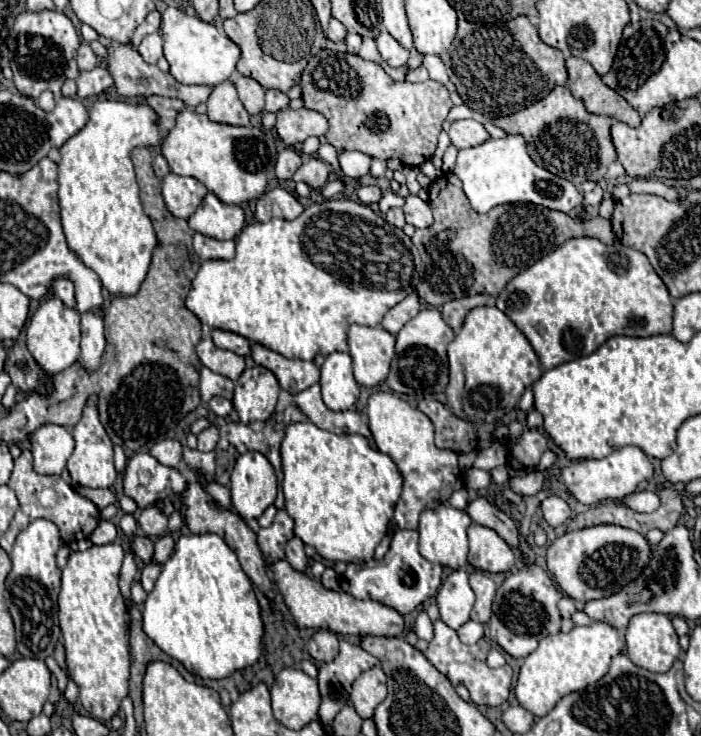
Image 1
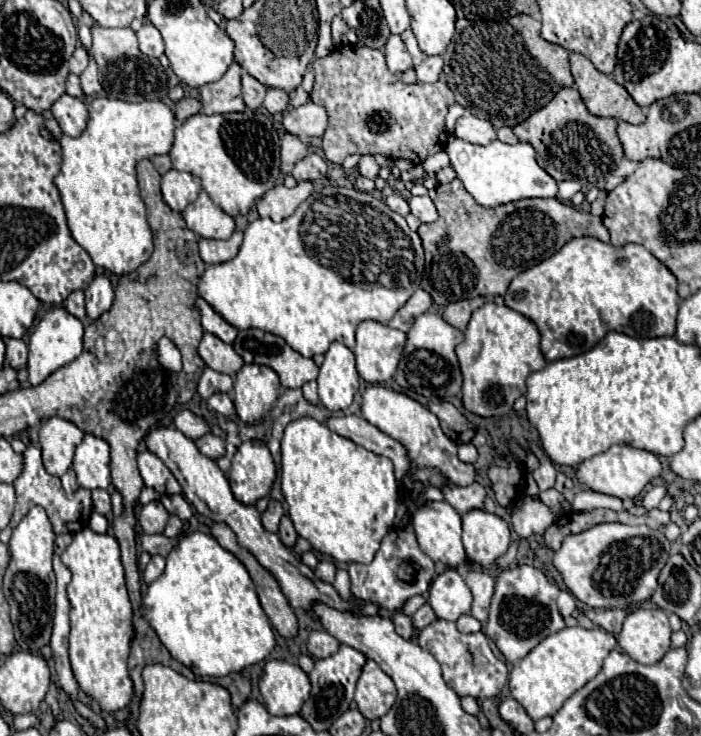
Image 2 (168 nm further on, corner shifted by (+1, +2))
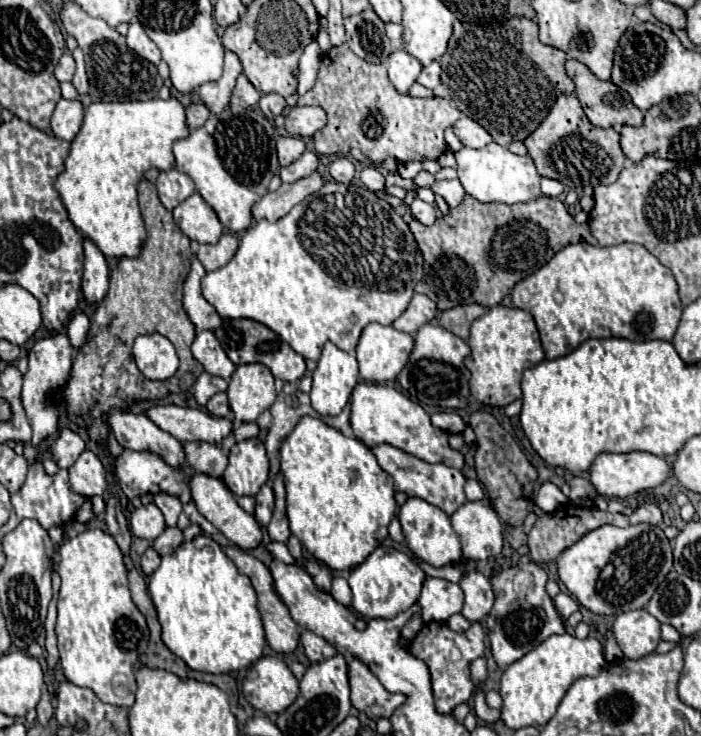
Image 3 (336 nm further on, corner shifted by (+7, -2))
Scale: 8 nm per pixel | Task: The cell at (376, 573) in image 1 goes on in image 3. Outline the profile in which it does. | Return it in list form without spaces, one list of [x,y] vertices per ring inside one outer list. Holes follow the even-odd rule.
[[[380,545],[368,555],[368,559],[362,565],[350,571],[348,583],[352,589],[352,609],[368,619],[392,619],[418,601],[424,577],[426,573],[408,553]]]

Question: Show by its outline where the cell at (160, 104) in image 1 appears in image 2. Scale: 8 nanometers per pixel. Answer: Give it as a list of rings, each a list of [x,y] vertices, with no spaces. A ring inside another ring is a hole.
[[[184,97],[182,101],[178,101],[174,105],[174,113],[176,113],[176,119],[180,123],[184,123],[188,117],[192,117],[192,115],[196,115],[200,111],[202,111],[202,103],[198,99],[192,99],[192,97]]]

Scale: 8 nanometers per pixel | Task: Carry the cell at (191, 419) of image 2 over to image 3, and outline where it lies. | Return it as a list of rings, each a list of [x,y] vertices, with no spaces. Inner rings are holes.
[[[164,405],[148,409],[148,417],[166,433],[174,435],[178,441],[206,441],[220,443],[232,431],[228,419],[216,419],[200,409]]]

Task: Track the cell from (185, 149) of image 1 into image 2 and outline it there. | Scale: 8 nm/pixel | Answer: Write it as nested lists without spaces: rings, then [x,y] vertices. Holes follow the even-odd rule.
[[[246,111],[240,113],[226,113],[226,115],[192,115],[186,123],[176,127],[176,139],[170,151],[170,159],[174,169],[186,171],[196,175],[202,181],[204,191],[210,199],[228,215],[246,215],[256,199],[260,199],[268,189],[272,189],[280,177],[280,137],[272,125],[272,121],[262,115],[254,113],[248,115]]]

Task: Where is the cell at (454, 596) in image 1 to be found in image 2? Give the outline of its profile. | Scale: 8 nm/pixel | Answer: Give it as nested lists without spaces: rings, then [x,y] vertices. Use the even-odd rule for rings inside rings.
[[[446,569],[434,577],[428,603],[432,605],[436,617],[456,621],[460,615],[470,611],[472,593],[456,569]]]

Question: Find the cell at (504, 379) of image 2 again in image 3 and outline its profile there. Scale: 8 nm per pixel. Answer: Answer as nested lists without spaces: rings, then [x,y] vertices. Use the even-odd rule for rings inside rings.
[[[496,305],[488,309],[480,319],[472,321],[468,337],[470,355],[464,365],[470,371],[470,395],[484,405],[506,407],[508,403],[522,397],[520,379],[522,371],[534,367],[544,359],[538,329],[534,317],[528,311]]]

